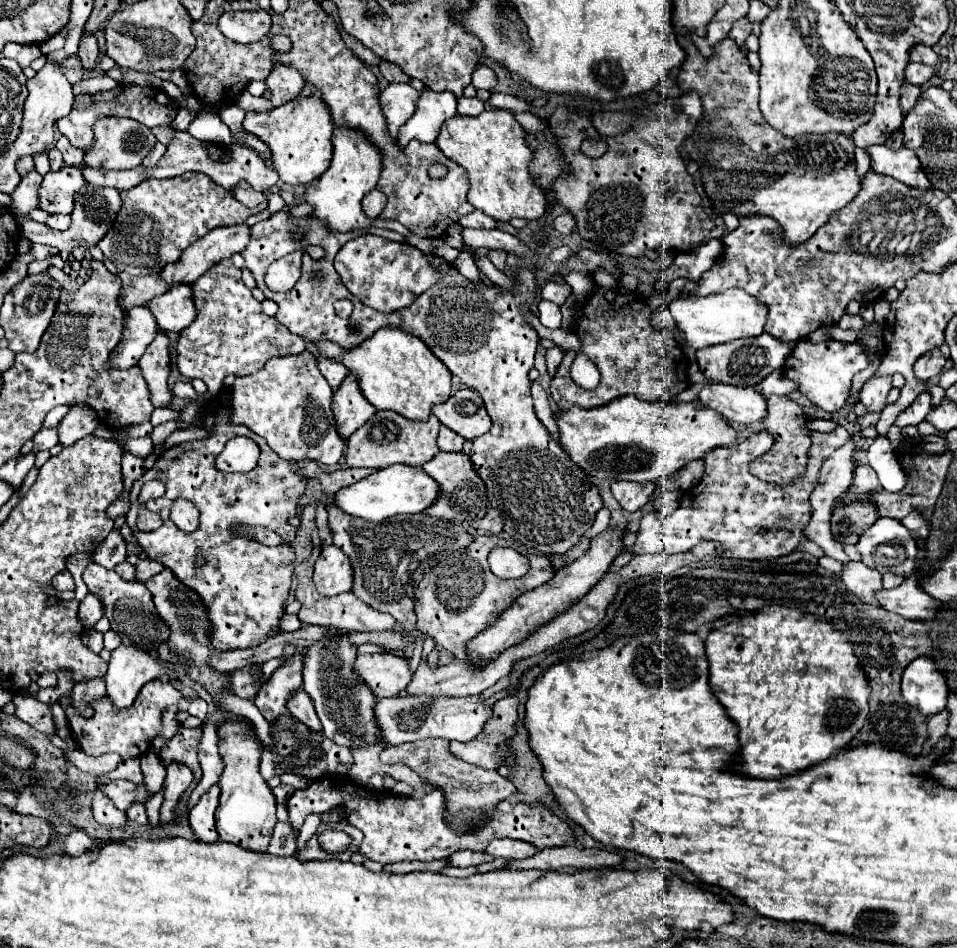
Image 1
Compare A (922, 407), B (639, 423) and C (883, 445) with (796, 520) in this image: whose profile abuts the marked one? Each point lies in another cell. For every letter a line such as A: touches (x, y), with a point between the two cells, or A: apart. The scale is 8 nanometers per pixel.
A: apart
B: touches (719, 447)
C: apart

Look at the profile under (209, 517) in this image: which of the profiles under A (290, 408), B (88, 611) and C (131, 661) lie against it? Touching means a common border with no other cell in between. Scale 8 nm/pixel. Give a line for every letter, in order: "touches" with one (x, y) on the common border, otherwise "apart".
A: touches (255, 432)
B: apart
C: apart

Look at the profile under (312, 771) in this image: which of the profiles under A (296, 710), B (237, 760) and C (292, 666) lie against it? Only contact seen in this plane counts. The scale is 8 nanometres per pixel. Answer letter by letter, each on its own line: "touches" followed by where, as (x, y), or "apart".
A: touches (304, 724)
B: touches (259, 768)
C: touches (280, 716)

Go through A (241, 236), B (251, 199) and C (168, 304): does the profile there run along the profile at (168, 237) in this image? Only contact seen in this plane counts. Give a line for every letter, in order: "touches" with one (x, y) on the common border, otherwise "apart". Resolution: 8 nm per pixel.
A: touches (198, 239)
B: touches (243, 202)
C: apart

